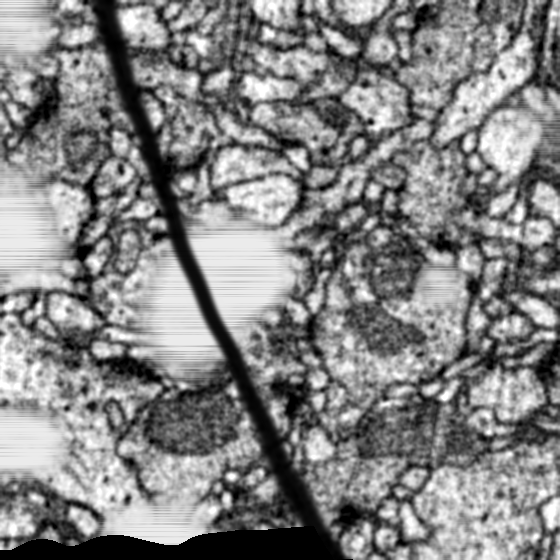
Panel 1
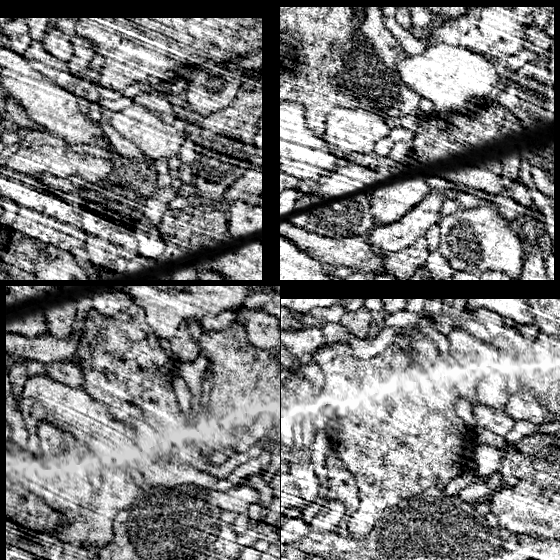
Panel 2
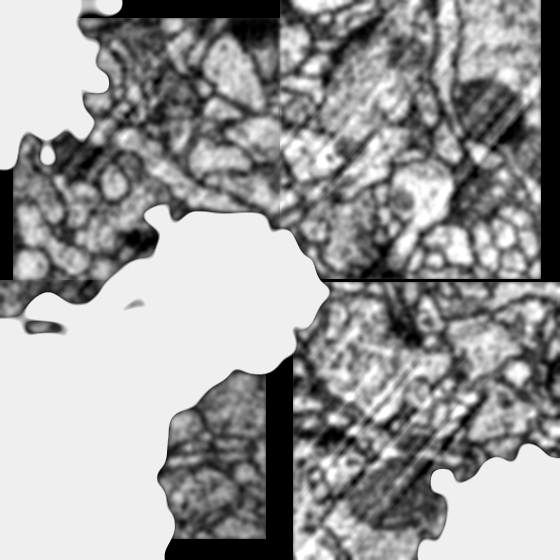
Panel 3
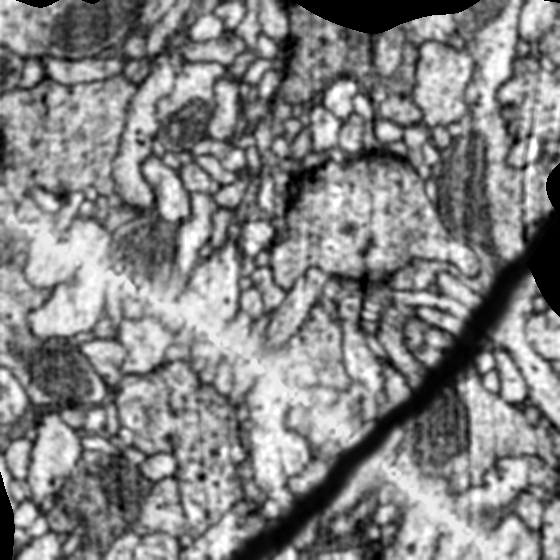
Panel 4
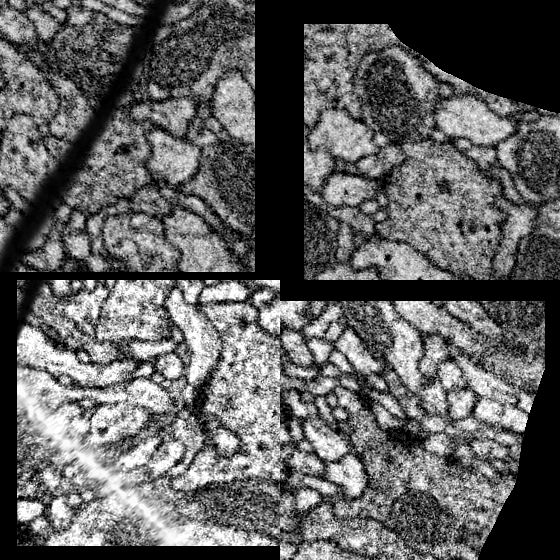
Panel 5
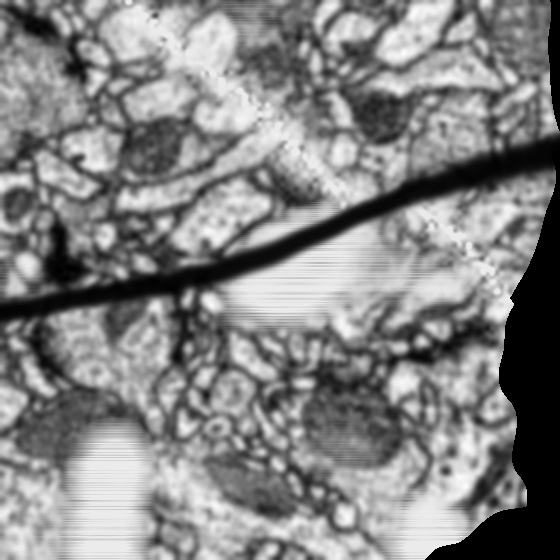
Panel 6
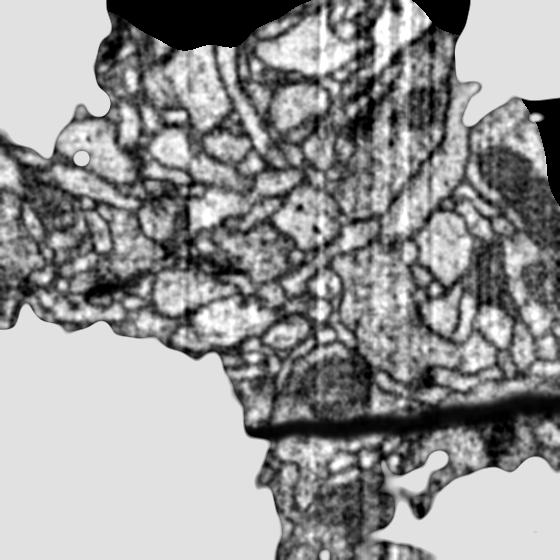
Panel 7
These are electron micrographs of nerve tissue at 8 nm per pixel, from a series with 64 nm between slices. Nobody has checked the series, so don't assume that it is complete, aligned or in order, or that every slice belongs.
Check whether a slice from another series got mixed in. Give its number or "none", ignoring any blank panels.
none

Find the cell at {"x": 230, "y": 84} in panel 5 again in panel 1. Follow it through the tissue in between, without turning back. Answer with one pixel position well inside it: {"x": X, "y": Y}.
{"x": 275, "y": 0}

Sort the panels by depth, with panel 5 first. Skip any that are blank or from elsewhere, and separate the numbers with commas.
5, 4, 2, 6, 3, 1, 7

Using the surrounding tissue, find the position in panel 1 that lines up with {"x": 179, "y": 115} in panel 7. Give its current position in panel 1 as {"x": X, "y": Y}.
{"x": 241, "y": 0}

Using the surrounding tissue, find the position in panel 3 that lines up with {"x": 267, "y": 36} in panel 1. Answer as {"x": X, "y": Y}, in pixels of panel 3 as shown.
{"x": 218, "y": 104}

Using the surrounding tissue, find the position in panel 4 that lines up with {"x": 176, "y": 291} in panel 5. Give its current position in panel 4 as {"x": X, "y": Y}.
{"x": 279, "y": 328}

